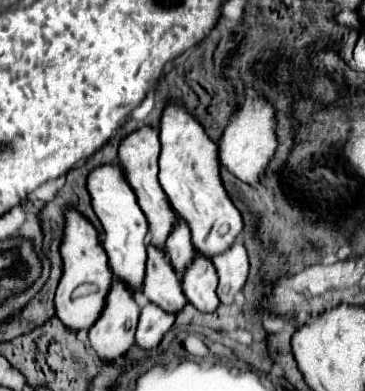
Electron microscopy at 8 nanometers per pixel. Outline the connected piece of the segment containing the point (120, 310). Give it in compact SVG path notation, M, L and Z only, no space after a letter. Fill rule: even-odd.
M112 280L112 286L104 302L104 310L100 318L94 322L94 326L90 328L90 344L102 360L118 358L134 344L138 314L140 314L140 306L136 304L136 292L130 286L126 286L122 280Z

